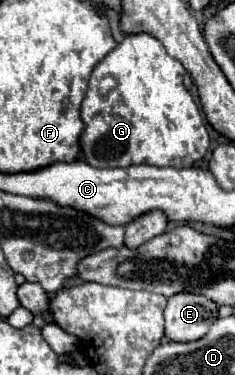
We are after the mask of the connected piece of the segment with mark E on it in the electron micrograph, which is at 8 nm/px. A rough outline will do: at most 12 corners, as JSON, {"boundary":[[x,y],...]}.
{"boundary":[[175,294],[165,308],[165,336],[203,338],[219,306],[201,294]]}

